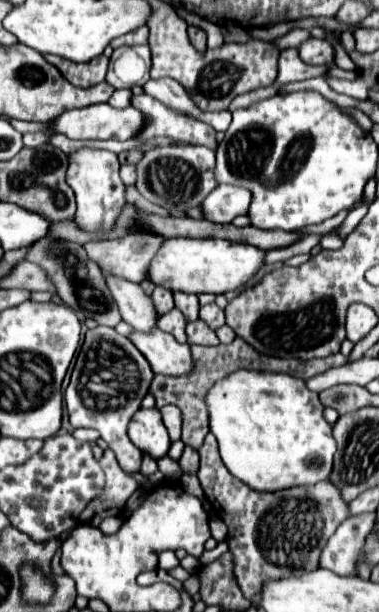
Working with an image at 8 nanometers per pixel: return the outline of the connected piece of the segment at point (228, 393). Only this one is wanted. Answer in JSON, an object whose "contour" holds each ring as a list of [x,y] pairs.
{"contour":[[[239,369],[215,381],[205,393],[209,429],[217,437],[221,459],[231,475],[257,491],[279,491],[303,483],[329,479],[333,467],[335,439],[331,425],[323,419],[323,405],[317,393],[311,393],[303,379],[289,373],[271,373],[257,369]]]}

